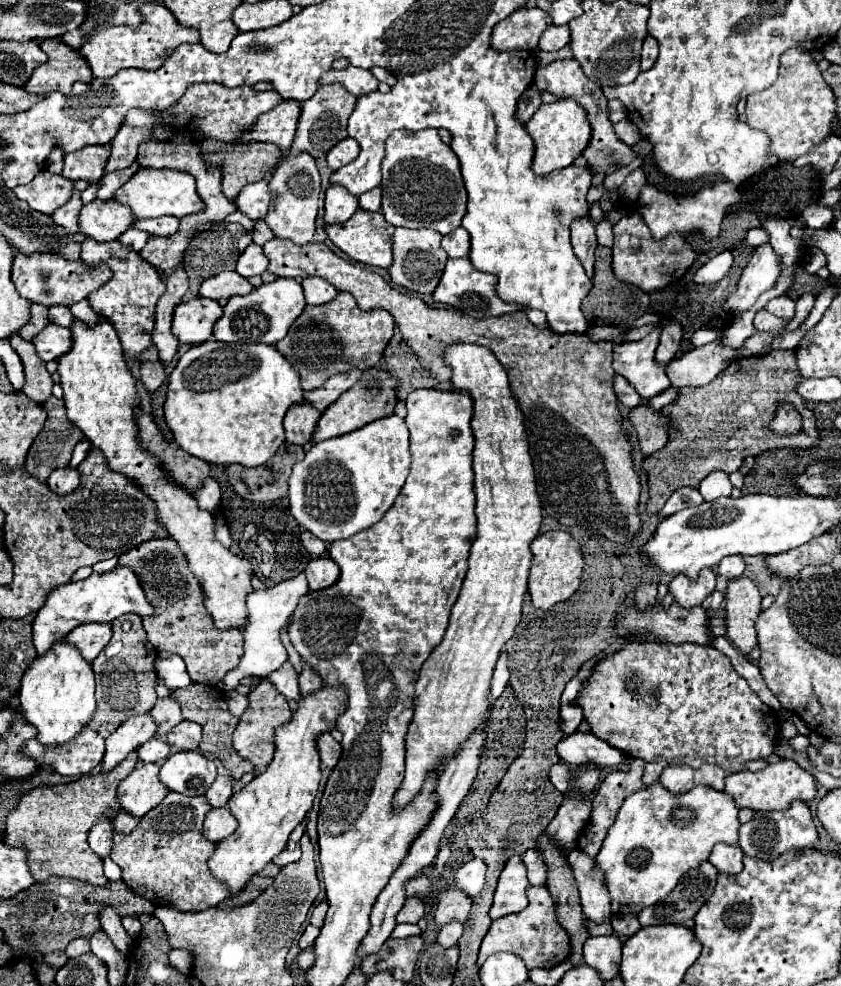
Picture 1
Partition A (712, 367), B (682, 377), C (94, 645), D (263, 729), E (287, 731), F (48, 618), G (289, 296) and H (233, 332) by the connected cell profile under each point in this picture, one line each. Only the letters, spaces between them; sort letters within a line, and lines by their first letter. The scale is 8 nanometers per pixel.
A B
C
D
E
F
G H

